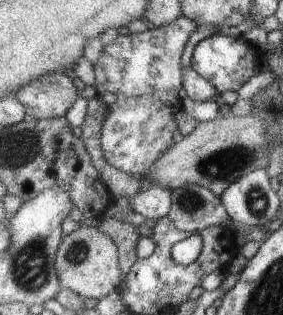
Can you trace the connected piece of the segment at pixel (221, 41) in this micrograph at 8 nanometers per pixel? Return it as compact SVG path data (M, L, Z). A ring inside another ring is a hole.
M212 34L197 44L191 65L219 89L220 95L226 91L240 91L252 77L259 74L256 53L252 53L248 40L240 41L224 34Z

